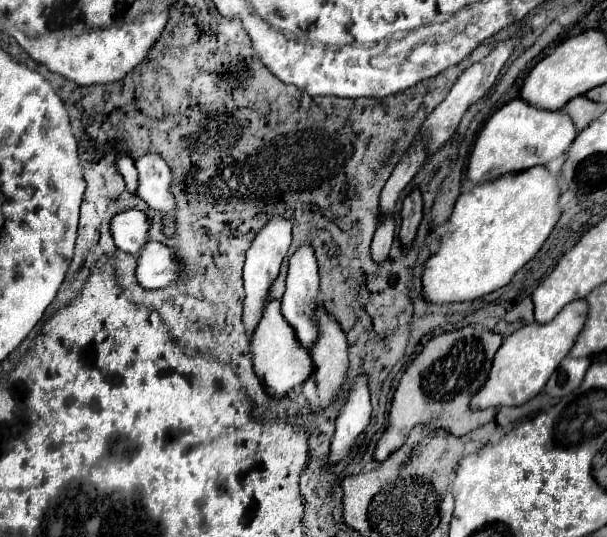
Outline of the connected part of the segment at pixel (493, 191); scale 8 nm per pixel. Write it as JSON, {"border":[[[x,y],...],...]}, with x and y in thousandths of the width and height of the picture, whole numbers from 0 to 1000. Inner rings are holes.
{"border":[[[871,313],[871,320],[839,320],[839,328],[822,328],[819,335],[796,339],[779,346],[773,358],[763,358],[750,380],[743,417],[727,443],[727,462],[703,484],[697,503],[697,544],[707,562],[763,562],[792,555],[819,536],[829,536],[842,525],[848,507],[862,499],[904,443],[914,425],[924,387],[921,387],[924,350],[918,328],[891,313]]]}

